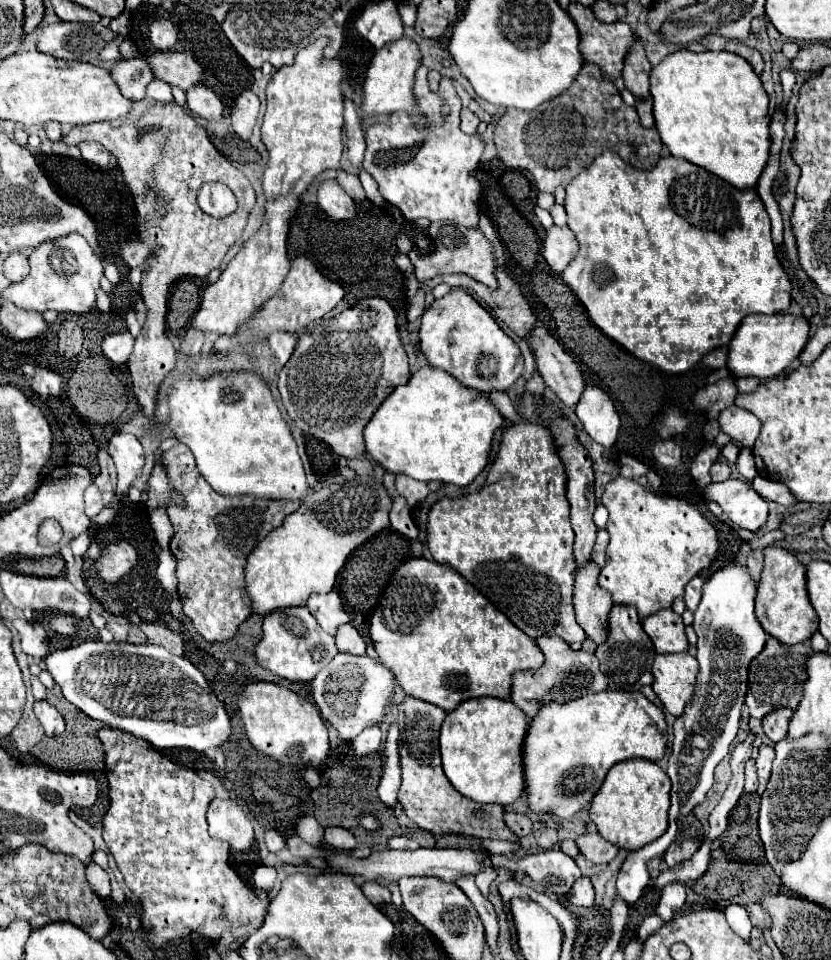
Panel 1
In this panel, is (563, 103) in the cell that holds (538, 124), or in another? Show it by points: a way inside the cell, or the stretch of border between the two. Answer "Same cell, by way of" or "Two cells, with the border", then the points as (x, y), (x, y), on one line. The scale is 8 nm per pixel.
Same cell, by way of (553, 118)

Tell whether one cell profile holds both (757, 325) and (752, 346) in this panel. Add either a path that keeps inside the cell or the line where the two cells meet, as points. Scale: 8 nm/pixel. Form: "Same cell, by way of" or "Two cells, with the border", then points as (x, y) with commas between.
Same cell, by way of (759, 347)

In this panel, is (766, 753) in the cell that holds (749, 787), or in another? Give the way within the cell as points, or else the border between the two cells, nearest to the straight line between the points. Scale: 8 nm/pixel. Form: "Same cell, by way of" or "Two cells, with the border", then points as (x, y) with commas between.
Two cells, with the border (756, 759), (755, 765), (757, 768), (759, 782), (757, 793)

